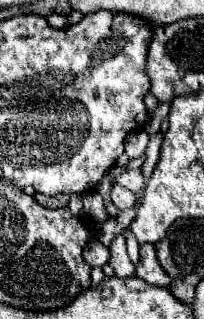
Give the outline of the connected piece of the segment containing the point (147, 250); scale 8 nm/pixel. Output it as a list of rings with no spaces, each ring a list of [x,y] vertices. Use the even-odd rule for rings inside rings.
[[[142,244],[140,246],[140,262],[138,262],[138,268],[136,268],[136,276],[144,278],[152,286],[170,288],[170,276],[158,264],[154,244]]]

